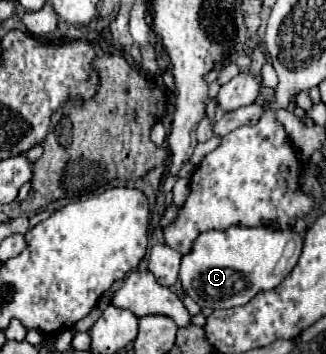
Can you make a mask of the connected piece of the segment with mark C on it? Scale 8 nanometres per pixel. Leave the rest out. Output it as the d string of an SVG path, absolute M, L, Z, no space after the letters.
M231 226L221 232L203 232L193 240L189 254L183 254L179 282L187 296L201 308L233 308L247 304L257 292L271 290L293 270L303 248L303 236L293 230L271 230L269 226Z

